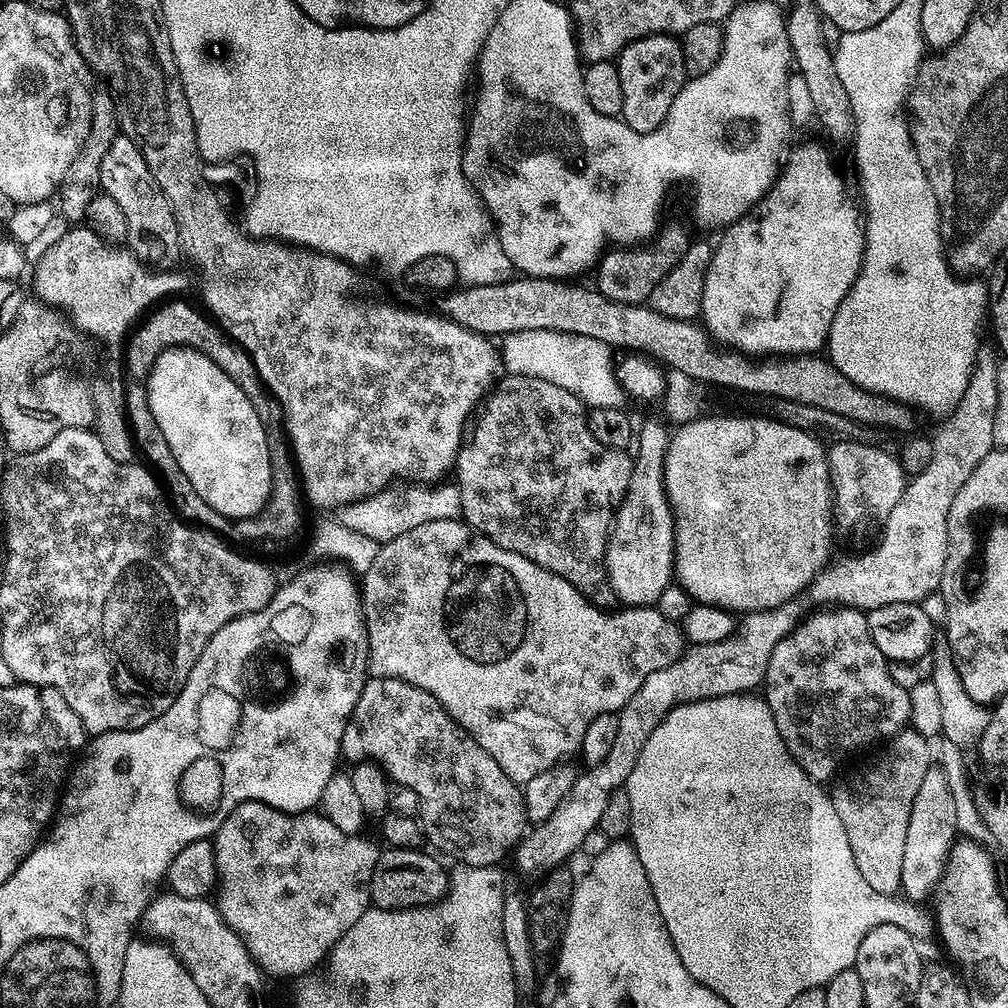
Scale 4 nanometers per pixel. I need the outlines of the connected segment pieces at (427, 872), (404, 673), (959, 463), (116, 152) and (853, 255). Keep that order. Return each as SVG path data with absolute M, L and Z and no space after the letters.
M389 847L381 851L372 875L371 903L375 907L386 910L427 908L430 904L437 904L447 895L450 885L449 869L444 869L434 857L418 851L415 847Z
M463 519L432 521L401 534L393 541L379 545L375 555L368 561L368 569L362 580L362 615L366 633L368 650L367 671L373 677L389 676L391 680L404 680L408 684L426 690L452 717L460 723L502 766L502 774L516 784L526 785L532 778L544 773L551 773L559 760L567 756L574 757L580 752L580 743L586 735L587 727L599 715L619 713L621 708L638 694L638 686L650 678L656 670L662 670L674 663L686 651L686 641L679 623L668 621L659 613L656 606L624 606L619 610L605 610L587 600L566 578L558 578L550 570L522 558L522 554L514 554L510 550L502 550L490 538L472 531Z
M981 346L974 358L973 370L965 393L952 411L947 413L944 425L931 437L933 453L929 465L920 473L913 475L904 485L902 498L898 498L898 506L888 512L888 517L882 522L884 533L880 536L876 548L864 552L861 556L852 556L845 564L833 563L828 571L812 581L806 589L806 596L816 603L816 606L843 606L871 610L887 604L920 604L931 592L935 593L940 586L940 579L948 557L948 515L958 490L974 474L978 462L986 458L994 450L994 422L998 414L998 372L1001 361L996 360L998 352L995 347Z
M117 134L110 150L106 150L106 158L102 158L100 186L103 195L114 198L122 214L126 214L128 251L153 270L171 269L175 265L172 263L182 256L178 226L174 222L170 202L166 202L166 194L162 194L158 182L154 182L154 174L150 174L146 158L142 158L138 146L134 146L128 136Z
M800 144L796 149L793 147L791 151L787 153L786 159L783 161L780 169L780 174L777 176L774 183L772 183L772 189L765 194L759 202L747 212L745 216L741 216L739 220L734 221L732 224L727 225L723 229L724 237L720 240L720 245L717 243L712 252L712 261L708 267L708 273L704 279L704 290L702 296L702 306L700 307L700 316L702 317L703 327L707 328L711 332L714 340L729 347L738 348L742 352L749 354L816 354L821 351L828 343L828 331L830 326L834 322L834 314L838 314L838 306L846 298L848 291L854 286L854 282L860 274L860 268L864 265L864 247L866 245L866 224L862 219L862 212L856 209L856 204L852 201L852 196L848 193L848 188L844 185L844 176L836 169L836 164L832 161L832 156L828 153L828 148L824 144Z

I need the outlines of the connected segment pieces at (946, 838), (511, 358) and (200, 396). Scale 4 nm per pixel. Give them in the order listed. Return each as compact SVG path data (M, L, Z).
M931 767L926 778L922 778L922 786L918 786L918 794L910 810L910 826L906 826L906 851L902 853L903 895L913 902L924 902L928 895L937 891L940 877L948 865L948 855L952 853L952 845L958 839L955 826L954 801L950 796L944 776Z
M522 330L511 332L502 340L502 364L514 376L546 378L562 390L570 390L584 401L589 409L598 407L619 408L626 400L626 393L616 378L613 349L607 344L585 336L571 336L568 332L550 330Z
M179 347L171 348L167 352L161 353L152 368L152 372L149 373L146 379L146 387L150 408L154 410L154 418L158 418L158 426L161 427L162 434L166 434L166 442L170 442L170 450L174 454L182 474L186 474L186 478L190 478L190 482L200 496L200 499L205 500L211 508L218 510L218 514L228 517L233 522L245 521L249 517L255 517L263 512L268 504L268 500L271 498L273 486L270 447L267 445L267 430L259 420L258 413L254 410L254 406L251 405L250 399L248 399L239 386L210 358L202 355L200 352L195 352L191 348Z

